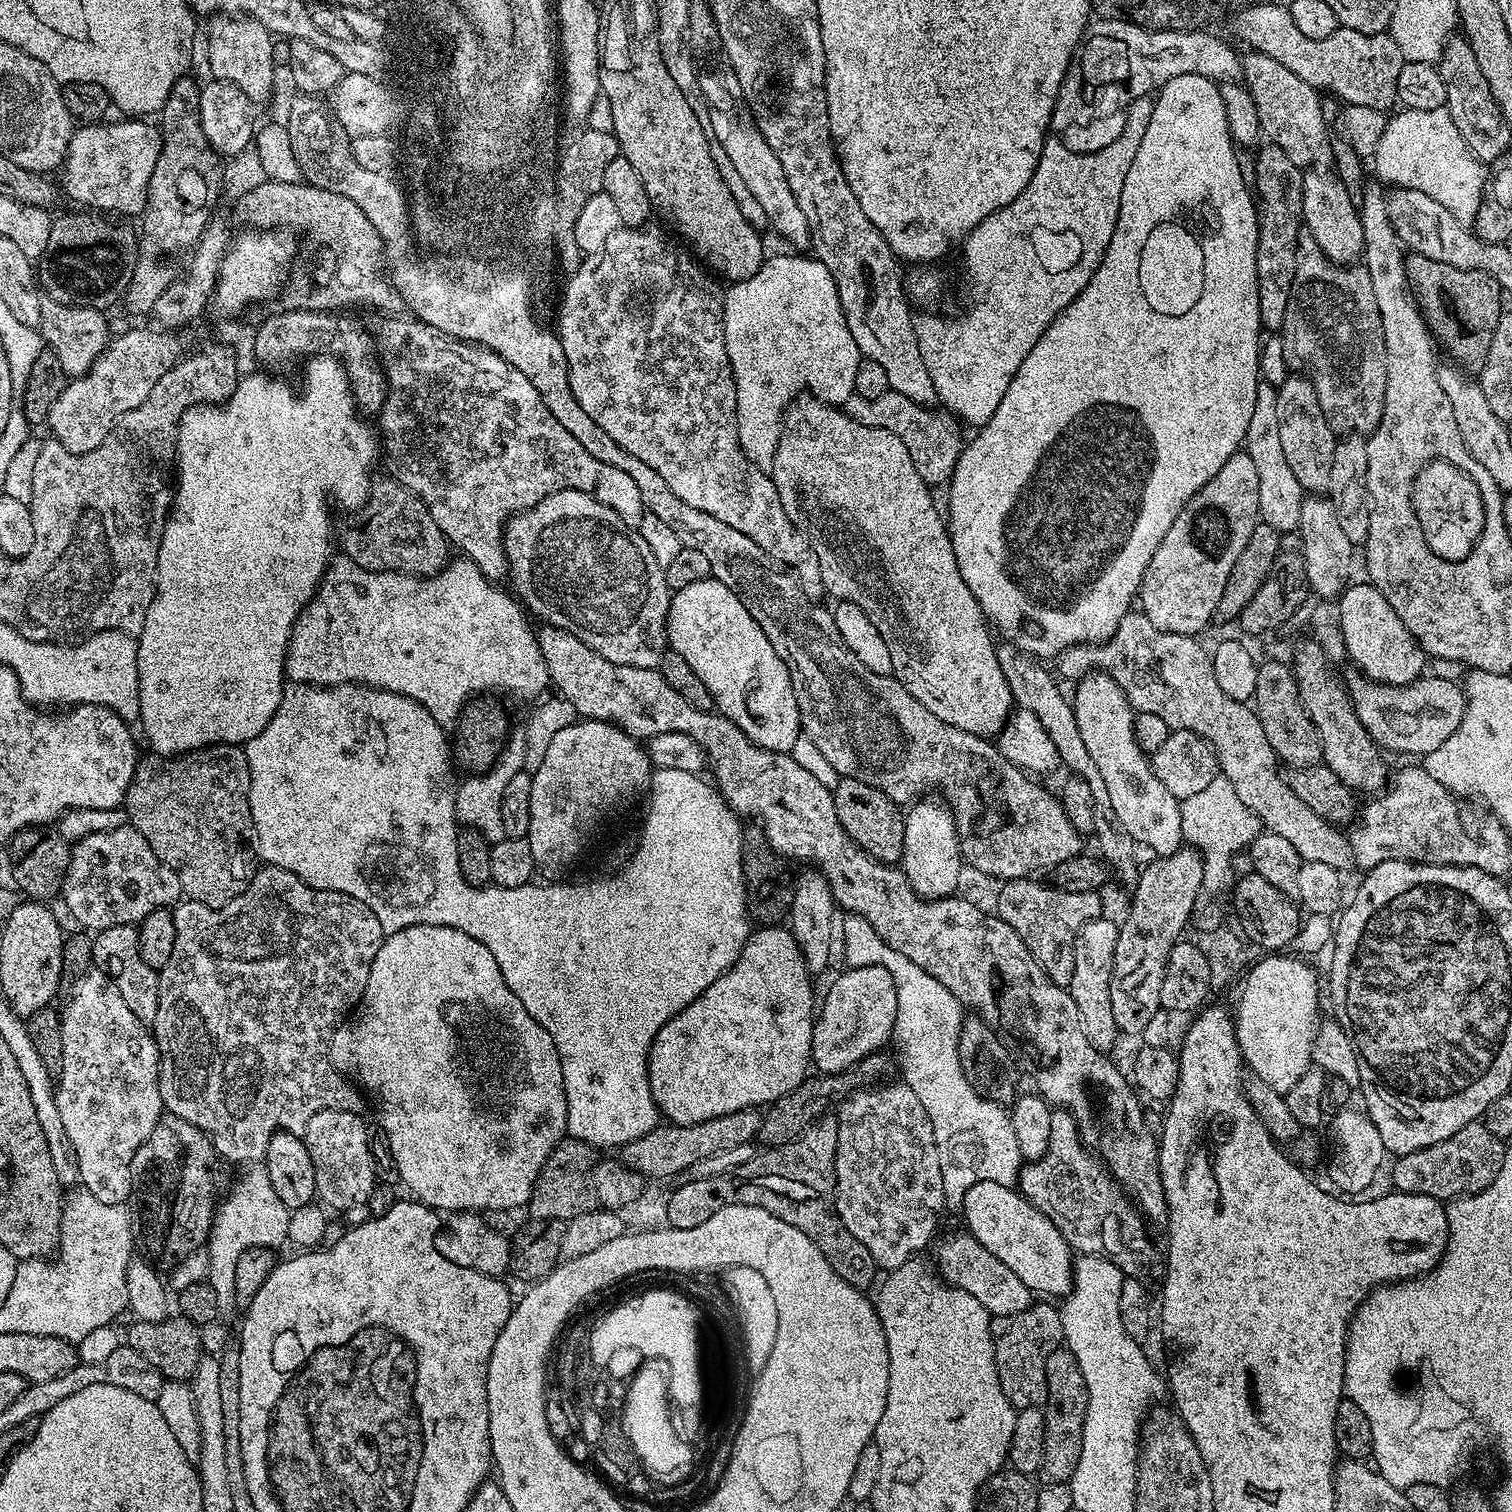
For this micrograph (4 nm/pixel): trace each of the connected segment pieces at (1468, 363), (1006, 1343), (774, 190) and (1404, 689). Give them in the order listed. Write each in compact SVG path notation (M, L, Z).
M1415 254L1405 255L1404 270L1416 306L1424 315L1435 343L1439 347L1441 344L1448 351L1447 359L1461 369L1479 370L1502 315L1500 284L1482 270L1458 270L1458 266L1446 266L1446 262L1434 262L1434 258Z
M1033 1302L1018 1314L992 1317L992 1345L998 1382L1013 1408L1039 1408L1047 1403L1046 1358L1061 1347L1063 1338L1060 1310L1052 1302Z
M720 58L710 61L709 64L701 63L698 75L700 77L700 93L708 103L706 124L710 129L710 135L718 138L718 142L722 142L722 150L726 150L730 162L734 162L734 167L738 170L738 178L742 178L742 182L746 182L746 190L750 190L750 194L754 194L754 198L758 198L758 206L762 206L762 214L766 214L770 228L773 228L786 243L793 244L796 247L793 249L807 249L812 235L810 226L806 222L806 214L802 214L802 206L798 206L798 198L794 198L794 190L790 190L790 182L786 182L786 174L782 171L782 162L778 162L774 150L770 150L766 138L762 138L762 134L758 130L756 120L752 117L752 111L749 110L746 98L742 94L742 82L738 82L732 67Z
M1424 674L1410 684L1381 684L1356 675L1352 685L1349 683L1346 688L1352 709L1381 749L1389 748L1392 752L1423 758L1438 750L1438 746L1442 746L1462 722L1465 698L1459 683Z

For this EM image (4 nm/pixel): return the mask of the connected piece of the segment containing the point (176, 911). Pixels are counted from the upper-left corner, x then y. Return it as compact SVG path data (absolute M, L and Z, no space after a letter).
M264 866L256 873L254 887L247 892L243 892L238 898L231 900L226 906L211 908L197 900L185 899L183 902L177 903L171 909L171 913L174 918L174 954L170 954L170 962L166 962L166 966L159 969L158 972L160 989L158 990L158 1014L156 1015L156 1023L154 1025L156 1045L160 1051L160 1097L162 1098L165 1109L171 1115L177 1116L178 1118L186 1118L186 1122L190 1122L190 1126L198 1126L198 1130L202 1130L210 1138L212 1149L216 1151L217 1157L224 1159L225 1156L230 1163L240 1164L239 1166L252 1166L257 1162L263 1161L264 1155L266 1154L266 1146L270 1146L270 1138L275 1132L303 1133L304 1127L310 1122L310 1118L314 1118L314 1114L318 1114L322 1110L333 1108L334 1110L346 1110L347 1112L359 1113L361 1111L360 1107L365 1107L365 1097L332 1067L332 1061L328 1059L327 1041L332 1037L332 1031L336 1028L337 1024L345 1019L355 1009L356 1005L360 1003L360 996L366 990L366 978L370 978L370 966L374 962L374 954L378 954L378 950L384 941L386 934L382 930L382 926L378 922L374 910L370 910L370 906L366 906L366 902L358 902L358 898L350 898L350 894L342 894L334 890L311 888L309 884L302 882L294 874L290 874L290 870Z

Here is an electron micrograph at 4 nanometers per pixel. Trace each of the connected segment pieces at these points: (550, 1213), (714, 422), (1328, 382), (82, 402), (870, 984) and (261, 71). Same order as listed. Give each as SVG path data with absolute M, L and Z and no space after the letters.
M565 1138L546 1158L536 1179L536 1185L526 1205L527 1215L533 1220L569 1221L578 1214L586 1214L597 1207L598 1201L591 1186L592 1171L598 1162L597 1149L581 1140Z
M603 191L592 196L578 215L576 224L576 240L579 251L583 253L579 261L582 269L580 275L573 280L572 286L568 290L567 300L564 302L563 313L563 335L562 350L566 354L566 366L568 367L568 377L570 378L570 388L582 410L622 446L622 450L630 450L634 458L646 462L682 502L694 506L694 510L702 510L702 514L710 514L713 518L718 518L718 522L726 522L726 526L734 526L746 538L758 542L758 546L769 558L775 560L777 565L790 570L791 575L795 576L800 589L805 592L811 600L819 601L825 595L824 583L822 582L822 570L818 567L818 554L814 554L812 543L807 536L796 527L794 522L782 510L782 502L778 498L778 490L774 486L771 475L765 469L754 466L750 458L742 450L738 442L738 426L736 425L736 383L732 377L732 367L730 358L726 354L726 342L724 341L724 294L725 289L719 288L715 284L717 281L675 239L667 240L664 236L659 236L656 232L648 232L644 228L631 228L618 218L618 210L614 210L614 202L610 202L610 194Z
M1302 234L1296 243L1296 269L1290 286L1290 298L1286 302L1284 335L1284 360L1296 363L1312 381L1318 394L1318 406L1328 425L1340 434L1367 433L1376 427L1384 409L1386 390L1386 350L1382 338L1382 318L1378 314L1378 302L1370 286L1370 274L1362 266L1345 266L1331 260L1314 242L1314 238Z
M159 327L132 328L120 337L109 339L108 347L94 362L85 376L69 379L67 386L58 394L46 421L51 439L62 442L66 450L74 454L86 454L98 446L110 434L110 430L134 406L142 406L150 398L150 390L158 386L158 378L166 374L181 359L180 340L175 331Z
M882 966L845 967L844 973L833 982L824 996L824 1005L819 1005L812 1025L812 1063L811 1067L820 1074L844 1072L853 1068L859 1060L871 1052L879 1052L892 1039L894 1022L898 1014L898 994L890 970Z
M216 14L208 24L208 64L212 67L211 75L225 84L238 86L242 94L252 99L253 105L260 106L272 96L272 83L276 80L276 60L272 57L274 37L266 26L256 20L239 14Z

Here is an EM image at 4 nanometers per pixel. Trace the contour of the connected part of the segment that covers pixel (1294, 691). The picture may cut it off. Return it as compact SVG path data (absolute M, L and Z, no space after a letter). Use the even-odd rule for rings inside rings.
M1265 659L1265 664L1256 672L1256 704L1254 711L1262 722L1266 742L1274 750L1277 761L1292 764L1293 769L1321 763L1320 739L1314 722L1300 705L1296 675L1283 660Z

